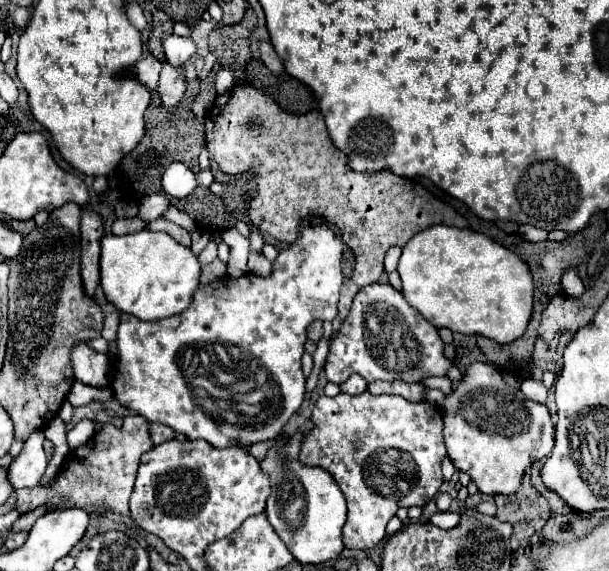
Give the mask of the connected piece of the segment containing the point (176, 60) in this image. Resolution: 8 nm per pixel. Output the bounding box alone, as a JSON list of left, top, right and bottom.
[162,35,196,67]

